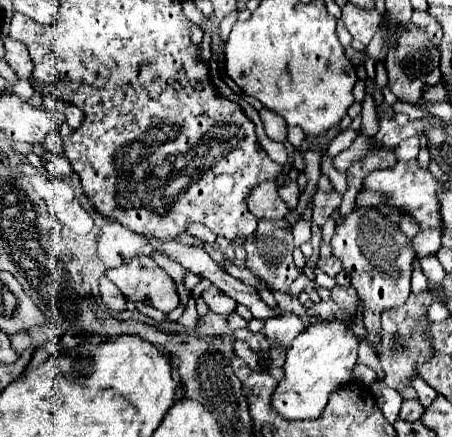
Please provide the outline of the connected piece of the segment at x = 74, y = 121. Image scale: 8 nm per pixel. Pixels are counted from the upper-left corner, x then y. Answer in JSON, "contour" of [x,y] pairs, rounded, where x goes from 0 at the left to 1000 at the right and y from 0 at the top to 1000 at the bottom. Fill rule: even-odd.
{"contour":[[[124,227],[124,245],[119,245],[119,249],[128,249],[128,254],[146,268],[146,281],[150,281],[159,295],[173,295],[173,291],[177,291],[177,281],[181,281],[181,272],[186,272],[186,254],[181,254],[181,249],[173,249],[168,240],[128,231],[128,227]]]}

